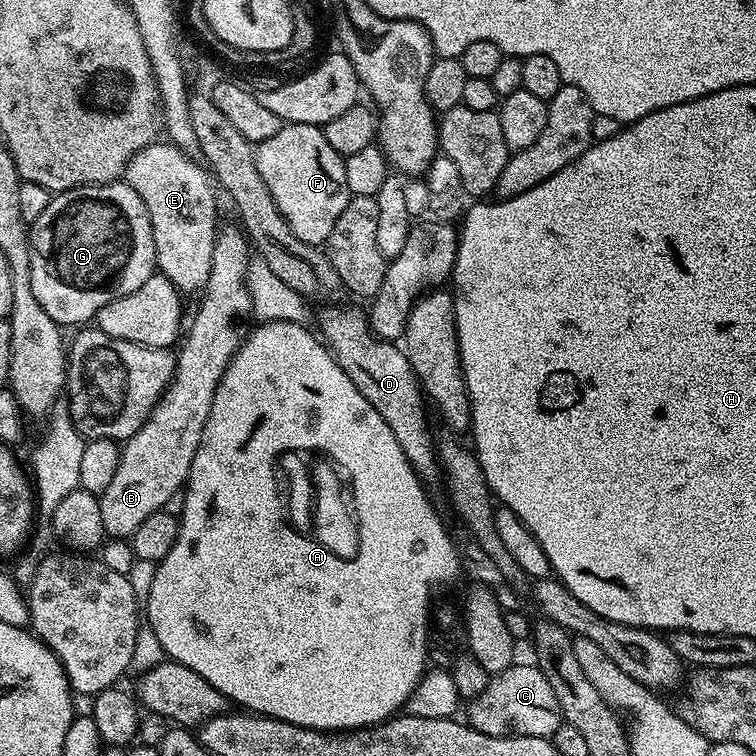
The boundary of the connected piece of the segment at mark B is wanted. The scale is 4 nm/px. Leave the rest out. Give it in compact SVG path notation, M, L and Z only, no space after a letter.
M228 226L219 229L214 242L214 258L210 268L210 278L202 292L204 301L201 302L200 309L197 310L196 317L192 320L192 325L189 328L187 325L186 335L179 345L180 352L175 353L176 369L172 380L168 383L168 388L163 396L160 397L159 404L152 409L143 426L123 445L116 473L104 492L99 493L101 526L105 537L132 537L134 530L138 530L138 526L142 526L142 522L146 522L146 518L150 518L150 514L169 507L168 503L171 502L172 495L175 492L177 495L188 479L188 471L194 462L194 454L200 445L202 430L206 426L206 418L210 414L210 406L214 402L216 387L220 384L226 366L232 361L232 356L240 349L242 343L240 323L247 316L253 315L252 299L246 283L250 263L250 241L245 235L243 227L236 228Z

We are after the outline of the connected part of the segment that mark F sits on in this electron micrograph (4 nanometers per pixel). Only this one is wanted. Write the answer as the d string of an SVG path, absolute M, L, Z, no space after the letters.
M285 123L278 134L255 145L254 151L258 174L262 174L262 182L266 182L266 190L270 190L270 198L274 198L290 230L294 230L302 242L317 246L327 242L334 222L338 222L338 214L346 210L350 193L346 186L344 157L326 142L323 127Z

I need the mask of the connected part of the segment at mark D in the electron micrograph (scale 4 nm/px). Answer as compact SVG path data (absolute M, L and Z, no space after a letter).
M330 308L320 320L319 335L335 356L338 366L358 386L358 390L382 414L382 422L390 426L402 454L425 485L441 479L440 462L436 454L437 437L432 437L432 428L428 425L428 412L424 409L426 397L420 387L414 370L408 361L408 353L403 347L387 340L377 339L372 333L372 326L364 315L354 308Z

